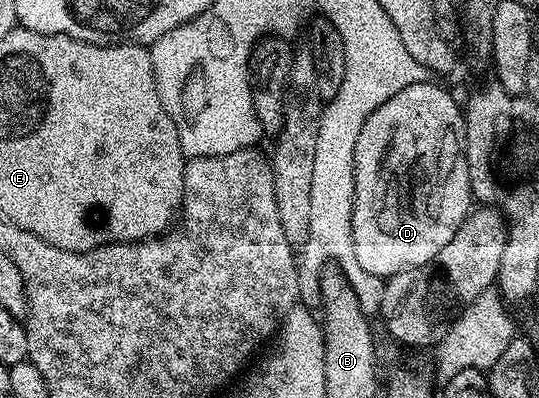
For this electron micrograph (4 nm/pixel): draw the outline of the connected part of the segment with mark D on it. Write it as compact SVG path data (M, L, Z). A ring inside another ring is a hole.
M430 80L415 82L386 99L361 127L355 155L352 235L357 261L367 273L388 278L402 269L429 263L465 223L473 208L469 167L465 160L464 110L439 85Z

